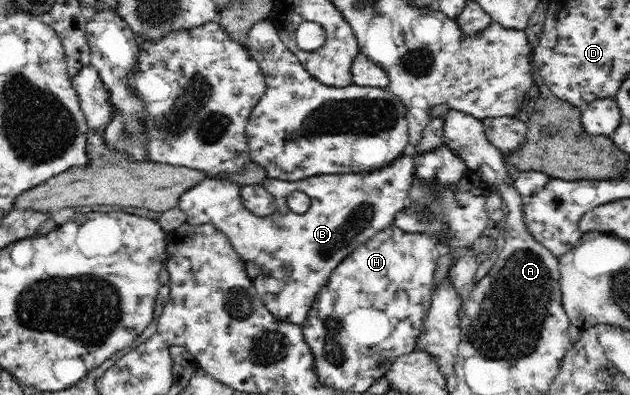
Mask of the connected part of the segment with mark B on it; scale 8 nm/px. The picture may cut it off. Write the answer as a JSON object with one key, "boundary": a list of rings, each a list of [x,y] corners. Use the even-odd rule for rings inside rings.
{"boundary":[[[410,149],[398,161],[381,169],[370,172],[346,174],[322,174],[299,181],[285,181],[270,177],[262,180],[262,186],[274,195],[277,201],[276,210],[270,216],[256,216],[244,208],[240,198],[240,185],[222,178],[200,181],[198,185],[188,189],[179,200],[178,207],[187,214],[189,225],[212,223],[223,232],[232,243],[237,256],[244,262],[251,260],[260,266],[260,274],[253,278],[253,285],[260,294],[264,306],[284,322],[299,323],[306,320],[317,295],[326,286],[330,273],[360,244],[374,237],[376,233],[392,226],[396,214],[406,207],[408,190],[415,178],[415,157]],[[294,190],[305,192],[311,200],[309,209],[301,214],[292,214],[286,198]]]}

